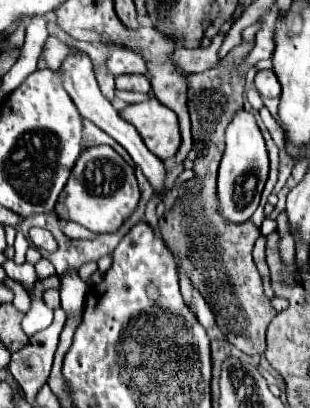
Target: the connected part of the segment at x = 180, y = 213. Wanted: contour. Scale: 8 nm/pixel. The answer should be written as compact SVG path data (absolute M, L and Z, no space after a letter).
M242 42L234 46L214 68L202 74L186 76L192 138L194 150L198 152L194 160L194 178L178 188L176 202L158 222L164 242L174 248L174 256L178 260L184 260L184 270L188 272L192 286L212 308L218 328L232 346L250 356L266 350L266 328L276 316L276 310L264 296L262 278L252 260L252 248L260 236L260 228L250 220L244 224L224 224L224 218L216 212L216 176L224 152L224 130L234 112L242 108L244 76L238 74L238 66L252 48L254 44Z

